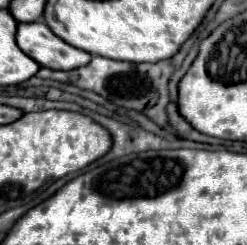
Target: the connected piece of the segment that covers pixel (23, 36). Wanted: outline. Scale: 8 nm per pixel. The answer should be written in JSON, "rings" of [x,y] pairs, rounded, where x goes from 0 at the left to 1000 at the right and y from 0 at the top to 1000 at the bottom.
{"rings":[[[186,94],[73,102],[65,176],[162,273],[227,290],[283,290],[308,273],[340,273],[364,249],[364,216],[259,176],[194,118]]]}

